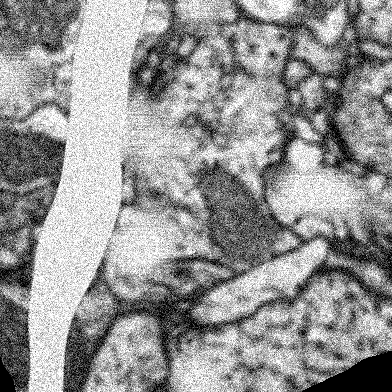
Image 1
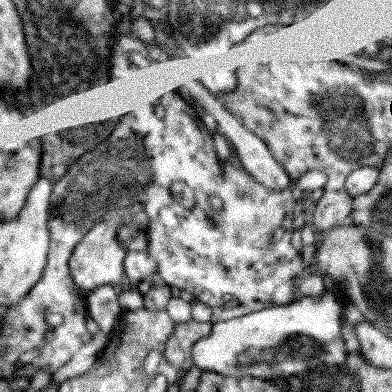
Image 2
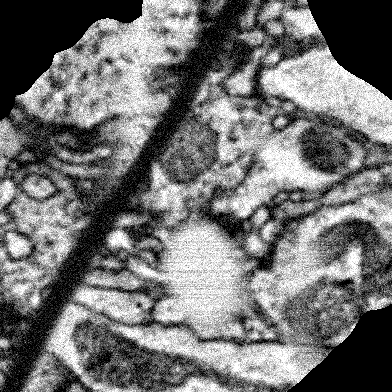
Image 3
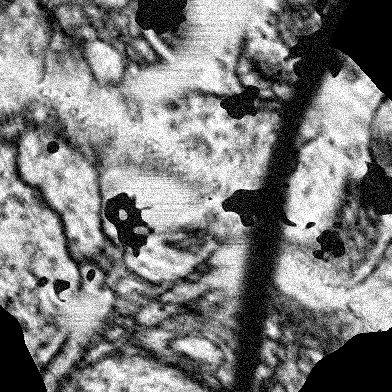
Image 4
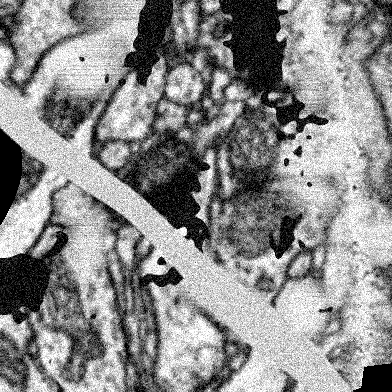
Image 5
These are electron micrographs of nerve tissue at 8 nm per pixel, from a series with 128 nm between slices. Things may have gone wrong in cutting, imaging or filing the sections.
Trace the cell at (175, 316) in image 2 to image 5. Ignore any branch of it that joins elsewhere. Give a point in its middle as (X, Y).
(184, 85)

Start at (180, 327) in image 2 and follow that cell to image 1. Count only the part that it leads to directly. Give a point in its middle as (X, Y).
(322, 60)

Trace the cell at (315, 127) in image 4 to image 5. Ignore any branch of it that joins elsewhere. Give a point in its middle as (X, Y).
(74, 204)

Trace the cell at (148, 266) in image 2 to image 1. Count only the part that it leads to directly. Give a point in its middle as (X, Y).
(307, 158)

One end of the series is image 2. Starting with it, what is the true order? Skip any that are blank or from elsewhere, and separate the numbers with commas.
2, 1, 4, 3, 5

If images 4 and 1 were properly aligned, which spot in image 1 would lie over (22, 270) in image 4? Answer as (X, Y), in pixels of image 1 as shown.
(307, 333)

